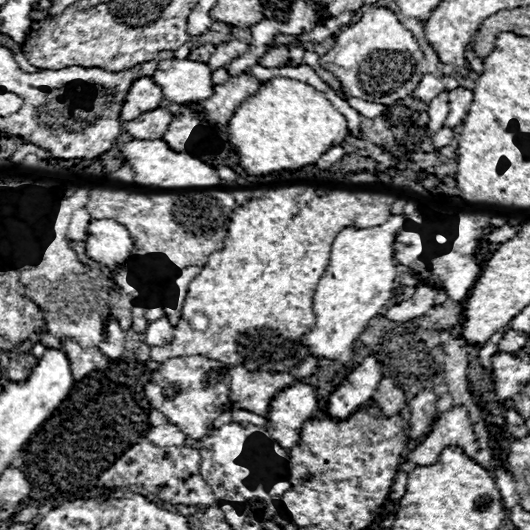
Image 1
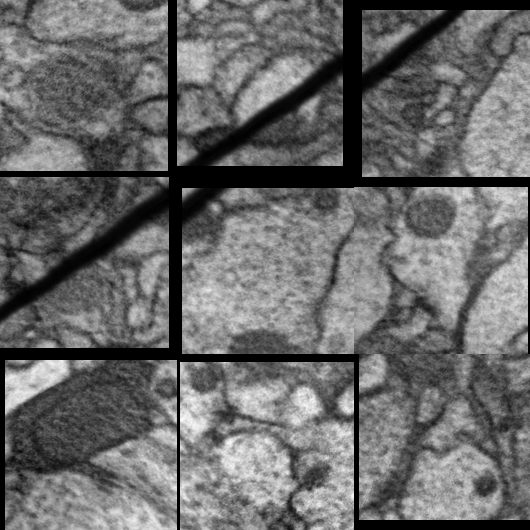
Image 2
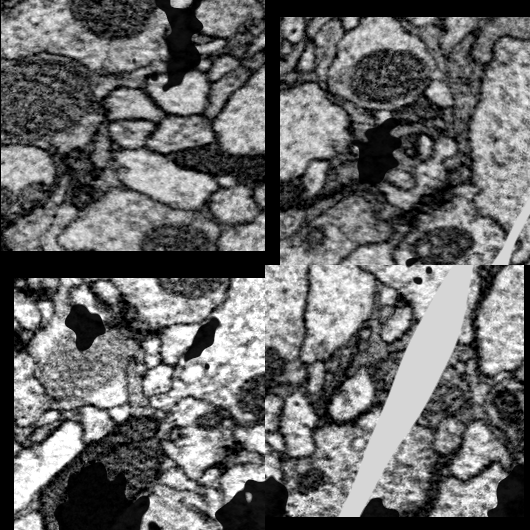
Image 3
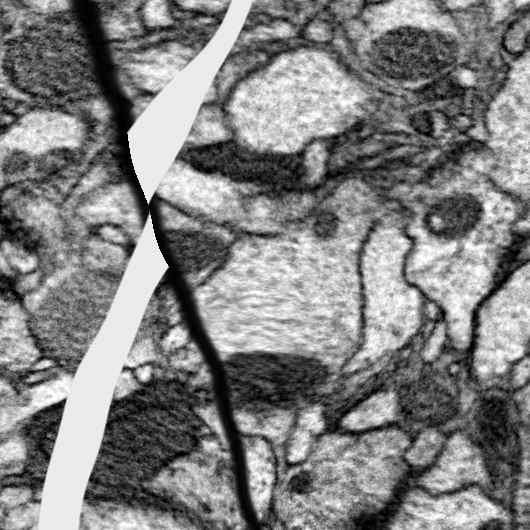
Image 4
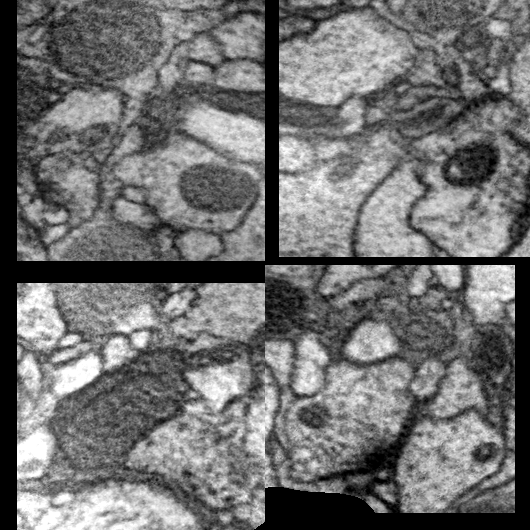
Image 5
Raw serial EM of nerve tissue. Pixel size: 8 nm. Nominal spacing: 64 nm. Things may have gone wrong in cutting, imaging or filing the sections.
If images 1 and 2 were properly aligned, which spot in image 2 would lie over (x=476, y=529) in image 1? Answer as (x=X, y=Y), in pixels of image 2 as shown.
(x=478, y=513)

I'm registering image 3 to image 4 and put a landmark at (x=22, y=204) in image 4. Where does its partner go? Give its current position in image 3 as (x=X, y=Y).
(x=10, y=234)

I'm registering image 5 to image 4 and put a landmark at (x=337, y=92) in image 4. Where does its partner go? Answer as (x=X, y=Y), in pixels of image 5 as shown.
(x=375, y=52)

